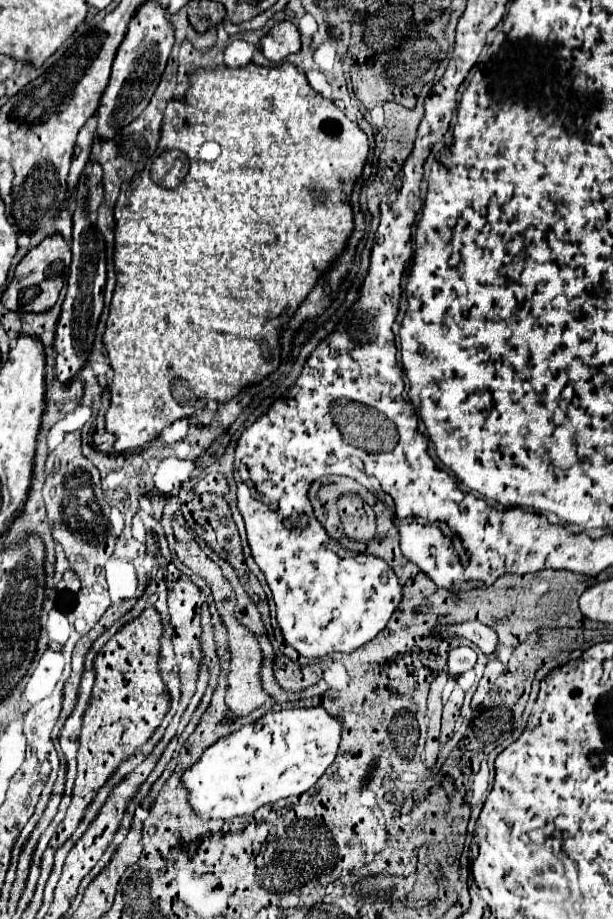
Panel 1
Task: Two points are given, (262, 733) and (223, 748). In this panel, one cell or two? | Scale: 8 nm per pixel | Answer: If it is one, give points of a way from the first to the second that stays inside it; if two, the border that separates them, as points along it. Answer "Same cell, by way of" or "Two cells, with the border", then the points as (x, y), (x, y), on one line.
Same cell, by way of (239, 742), (225, 750)

